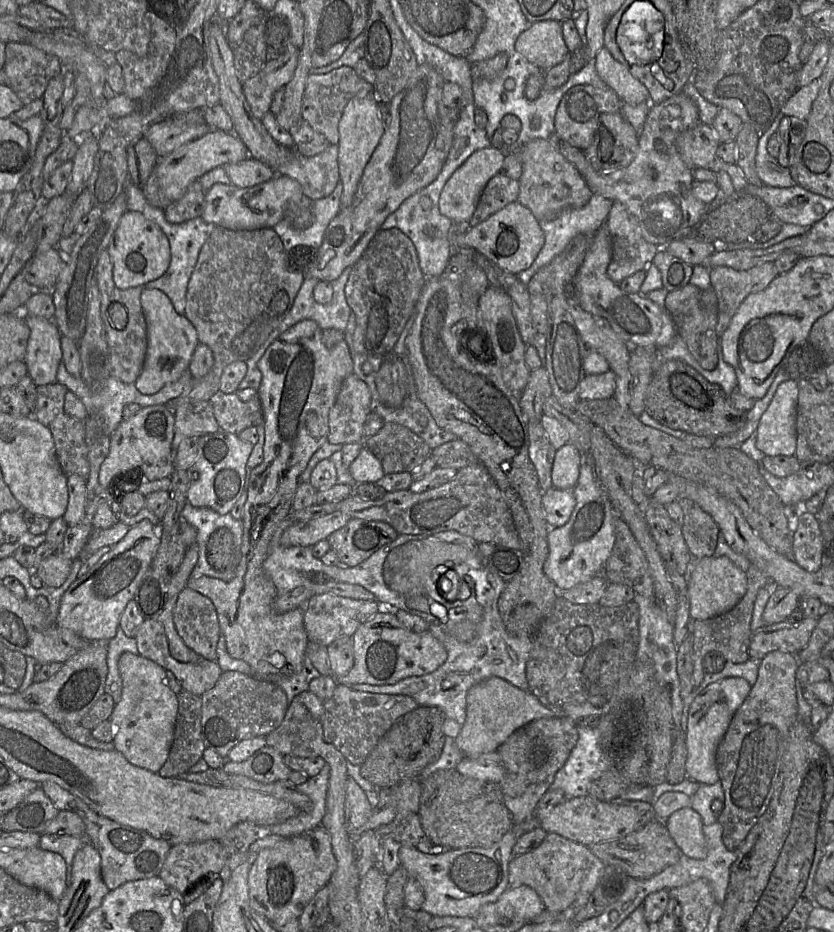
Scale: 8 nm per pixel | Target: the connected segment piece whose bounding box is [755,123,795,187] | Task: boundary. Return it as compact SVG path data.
M775 123L765 133L759 137L757 153L755 157L755 172L760 181L767 186L772 187L791 187L795 185L789 169L779 164L778 160L773 158L767 150L767 142L773 134L779 123Z

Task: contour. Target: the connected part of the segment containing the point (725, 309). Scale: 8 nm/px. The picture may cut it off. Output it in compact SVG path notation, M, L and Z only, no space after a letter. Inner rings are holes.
M766 262L748 270L735 270L726 266L709 269L710 287L716 293L718 300L716 334L720 337L729 326L729 323L743 300L750 294L765 289L770 282L779 275L773 262Z

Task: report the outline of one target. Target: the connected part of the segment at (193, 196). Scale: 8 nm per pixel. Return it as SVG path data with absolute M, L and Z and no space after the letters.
M198 179L192 182L181 199L172 202L164 209L166 220L179 224L189 219L201 217L205 209L206 192Z

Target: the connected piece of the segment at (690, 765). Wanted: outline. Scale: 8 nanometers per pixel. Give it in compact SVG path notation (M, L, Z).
M725 678L708 685L693 700L688 714L686 730L687 778L698 784L711 785L719 781L716 764L718 746L726 734L731 720L748 697L751 685L743 678Z

